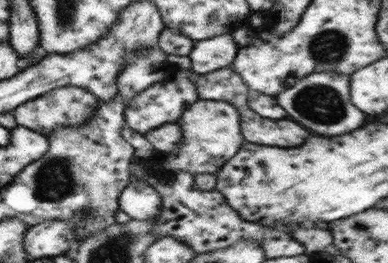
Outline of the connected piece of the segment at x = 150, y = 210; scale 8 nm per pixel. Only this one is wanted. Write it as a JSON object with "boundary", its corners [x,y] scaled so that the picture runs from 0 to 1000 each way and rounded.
{"boundary":[[[332,703],[312,730],[304,795],[327,810],[338,833],[379,840],[410,817],[418,757],[394,707]]]}

